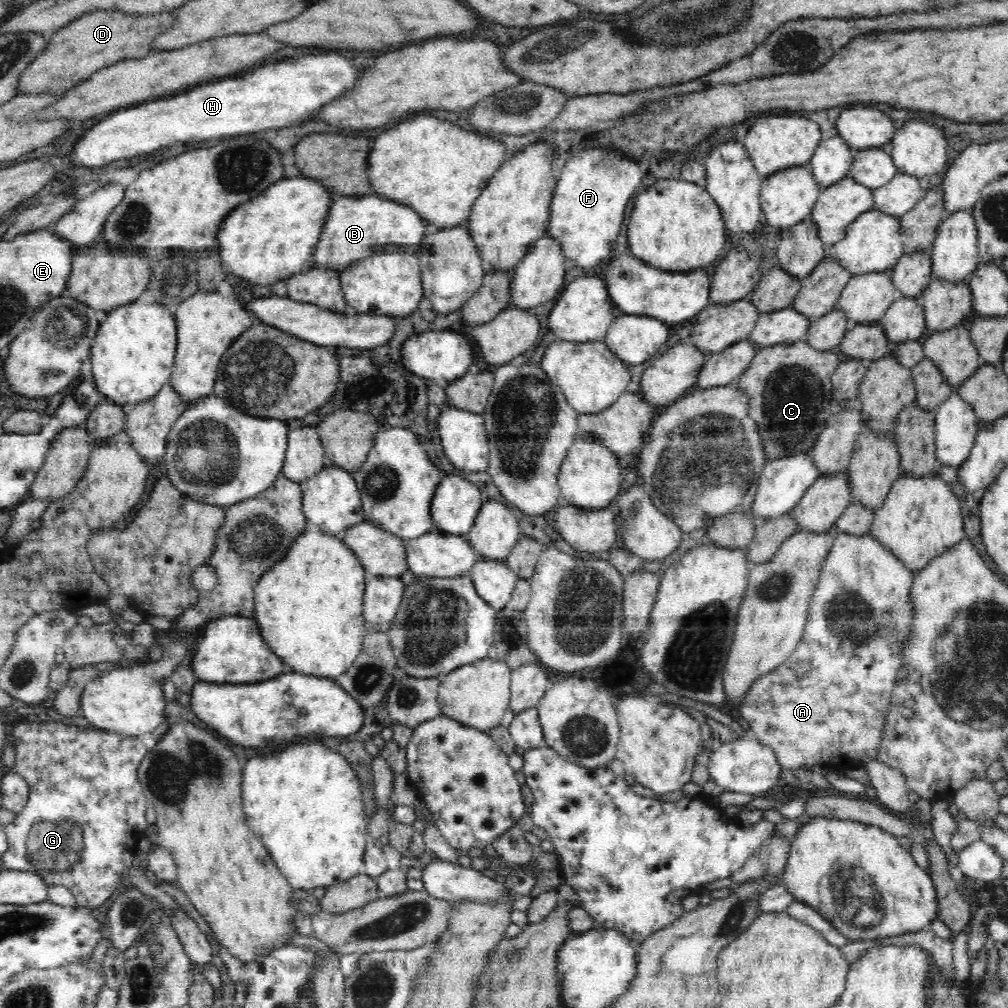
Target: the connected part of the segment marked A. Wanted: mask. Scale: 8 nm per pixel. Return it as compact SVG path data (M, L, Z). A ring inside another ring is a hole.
M870 533L835 536L811 596L809 617L798 646L778 668L750 685L743 701L735 707L738 712L733 712L751 737L776 754L782 768L796 772L821 765L842 773L877 761L884 738L886 708L894 684L904 680L900 678L900 670L904 670L900 652L910 638L914 622L914 601L910 597L914 576L890 548ZM814 670L820 672L820 680L798 680L814 674Z

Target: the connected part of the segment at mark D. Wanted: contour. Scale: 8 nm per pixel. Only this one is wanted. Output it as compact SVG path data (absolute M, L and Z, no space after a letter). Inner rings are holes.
M96 10L82 14L48 36L48 46L20 73L17 92L60 96L101 68L120 60L140 59L154 51L150 43L175 23L172 11L126 14L121 10Z

